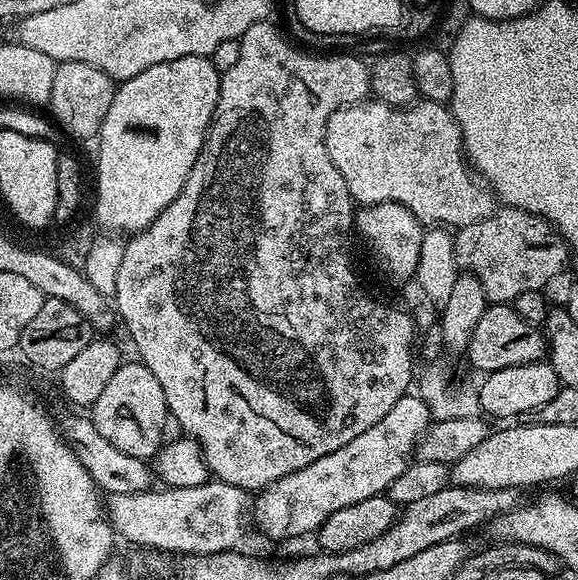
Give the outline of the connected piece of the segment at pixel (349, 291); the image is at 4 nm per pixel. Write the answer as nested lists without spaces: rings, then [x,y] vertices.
[[[259,20],[253,26],[249,26],[249,30],[245,30],[245,34],[239,37],[238,41],[241,46],[241,58],[237,58],[237,63],[220,75],[219,97],[217,106],[211,115],[211,125],[207,128],[207,136],[197,154],[197,162],[193,162],[193,170],[189,170],[189,178],[185,178],[185,186],[181,186],[181,194],[177,194],[177,198],[173,198],[173,202],[169,202],[169,206],[165,206],[165,210],[161,210],[161,214],[149,227],[132,235],[128,239],[131,241],[123,244],[121,266],[117,266],[113,308],[118,319],[119,316],[123,319],[123,324],[127,327],[127,332],[131,335],[136,350],[139,351],[138,359],[151,371],[153,378],[157,378],[157,382],[161,382],[161,390],[165,390],[165,402],[169,415],[183,427],[184,433],[190,439],[199,443],[199,448],[203,451],[203,457],[207,463],[208,473],[216,480],[224,480],[233,486],[244,488],[246,492],[255,494],[269,487],[273,482],[277,482],[277,478],[285,478],[285,474],[293,474],[293,470],[301,470],[301,466],[309,466],[309,462],[317,462],[317,458],[325,458],[325,454],[333,454],[333,450],[341,450],[341,446],[353,442],[353,438],[357,438],[357,434],[365,434],[365,430],[369,430],[369,426],[377,426],[377,422],[381,422],[381,418],[385,418],[385,414],[389,414],[389,410],[393,410],[394,404],[402,396],[408,395],[413,384],[413,373],[417,368],[417,364],[411,361],[411,352],[413,356],[413,349],[417,344],[417,327],[406,307],[400,306],[398,303],[396,303],[397,305],[386,304],[385,301],[378,300],[373,293],[363,292],[362,286],[359,285],[359,280],[355,277],[355,268],[351,265],[351,256],[347,253],[351,248],[351,232],[353,236],[356,231],[355,213],[357,208],[345,186],[345,178],[341,178],[337,166],[333,166],[325,146],[325,130],[331,115],[344,104],[358,104],[368,99],[371,92],[371,73],[368,65],[366,63],[363,65],[355,56],[314,56],[311,52],[302,52],[301,49],[294,48],[267,20]]]

